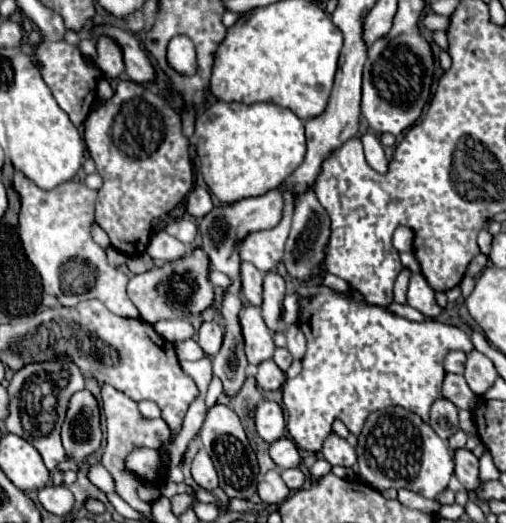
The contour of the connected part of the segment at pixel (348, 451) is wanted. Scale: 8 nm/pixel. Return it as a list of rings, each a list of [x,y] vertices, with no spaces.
[[[330,434],[324,442],[322,448],[322,456],[332,464],[332,466],[344,466],[344,468],[352,468],[356,464],[356,452],[354,448],[344,440],[338,438],[336,434]]]

